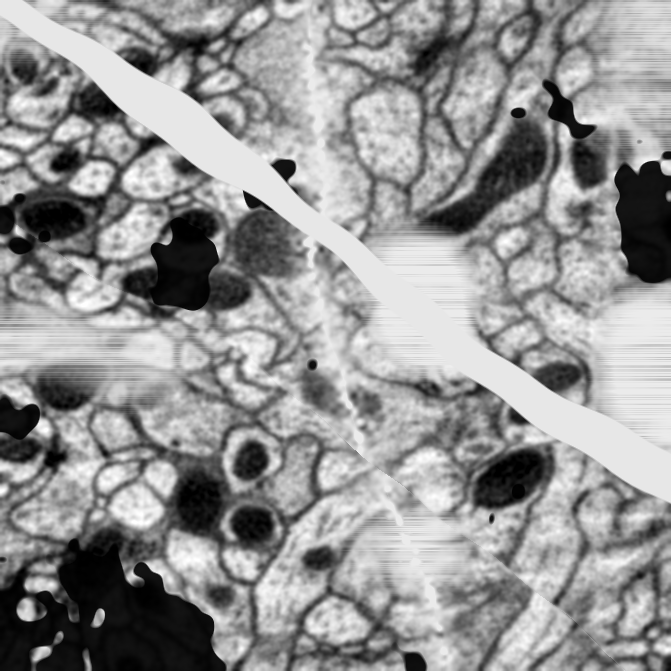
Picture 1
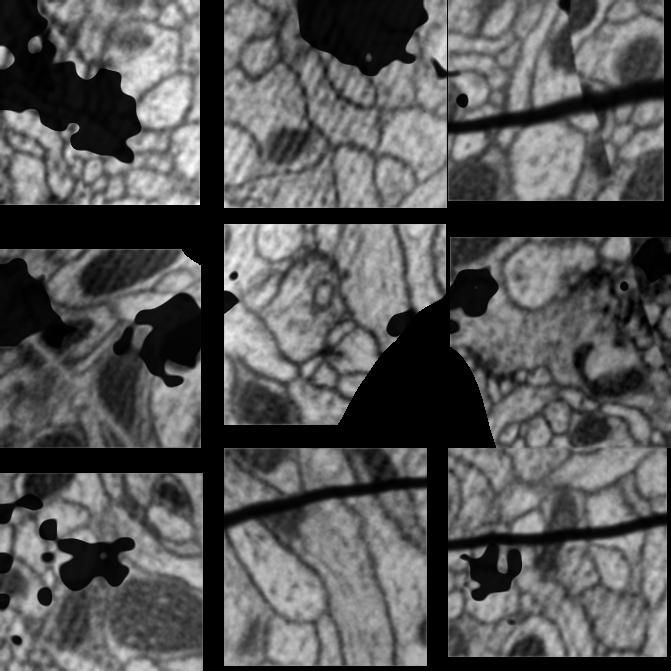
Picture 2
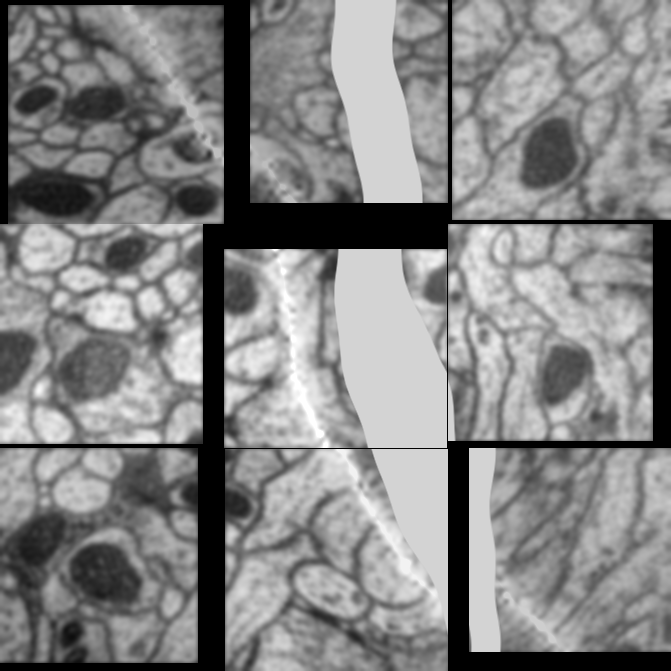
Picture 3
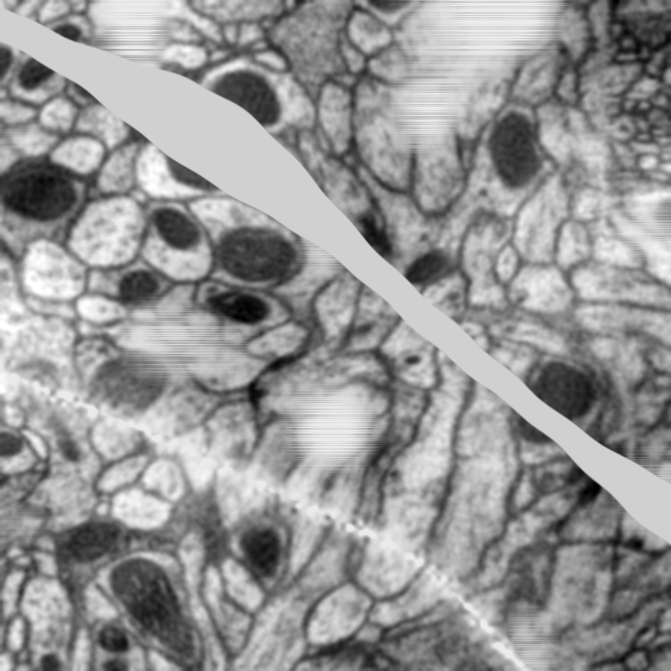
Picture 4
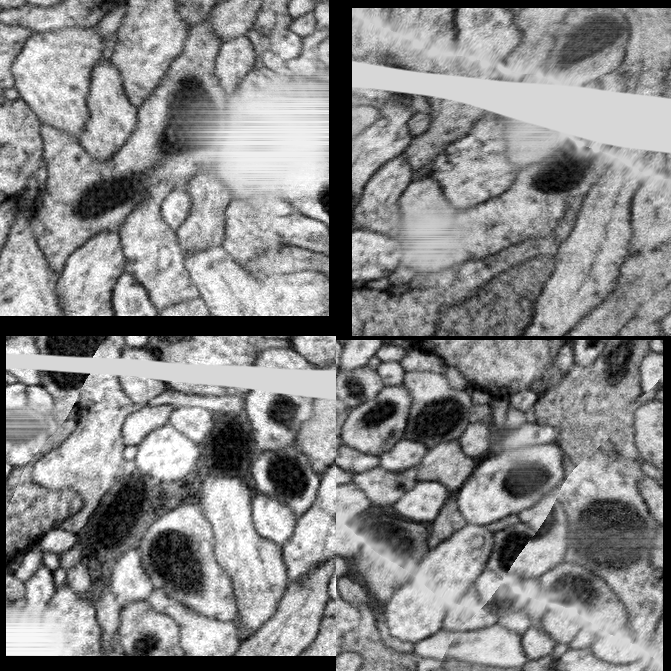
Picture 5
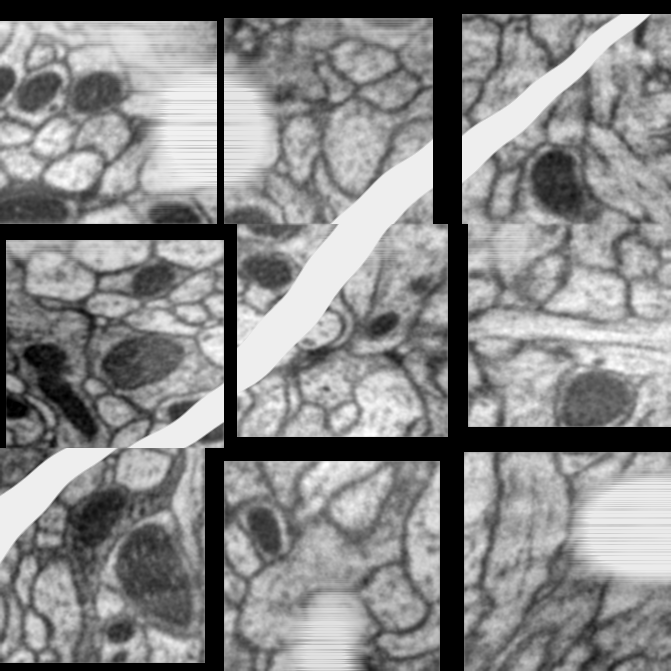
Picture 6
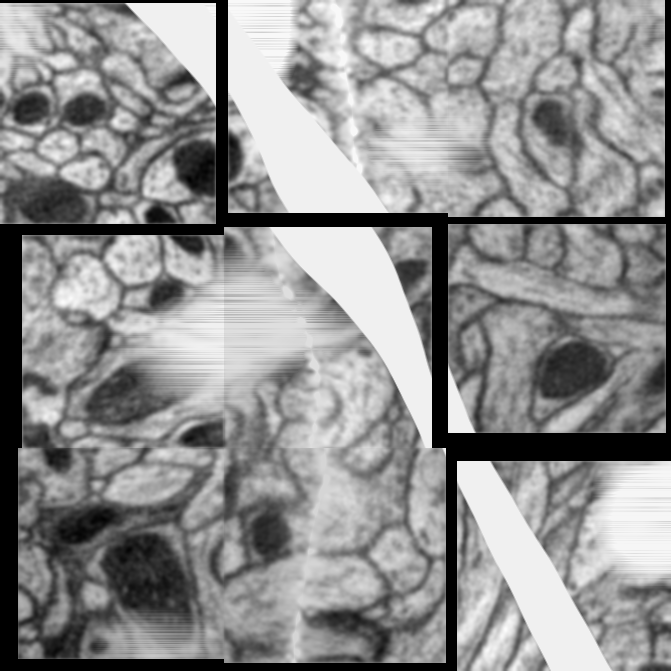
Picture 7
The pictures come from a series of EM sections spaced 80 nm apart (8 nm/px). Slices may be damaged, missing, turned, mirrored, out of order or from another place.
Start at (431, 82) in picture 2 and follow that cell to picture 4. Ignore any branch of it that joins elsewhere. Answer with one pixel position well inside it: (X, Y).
(573, 244)

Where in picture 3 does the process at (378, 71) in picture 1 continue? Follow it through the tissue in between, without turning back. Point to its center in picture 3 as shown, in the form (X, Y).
(468, 44)

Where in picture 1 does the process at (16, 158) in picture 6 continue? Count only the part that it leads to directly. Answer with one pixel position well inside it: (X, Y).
(51, 164)

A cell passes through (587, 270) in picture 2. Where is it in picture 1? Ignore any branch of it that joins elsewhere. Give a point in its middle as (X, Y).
(91, 292)

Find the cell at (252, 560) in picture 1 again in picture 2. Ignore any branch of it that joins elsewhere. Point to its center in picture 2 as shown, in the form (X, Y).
(163, 521)

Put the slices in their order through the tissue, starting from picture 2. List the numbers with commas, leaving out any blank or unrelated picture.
2, 7, 6, 4, 3, 5, 1

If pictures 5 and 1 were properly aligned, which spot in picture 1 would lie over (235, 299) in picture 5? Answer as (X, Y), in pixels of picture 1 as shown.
(568, 327)

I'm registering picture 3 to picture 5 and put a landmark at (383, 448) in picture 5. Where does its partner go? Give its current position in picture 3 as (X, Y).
(46, 125)

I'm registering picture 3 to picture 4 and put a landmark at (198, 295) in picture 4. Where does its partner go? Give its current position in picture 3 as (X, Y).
(183, 249)

